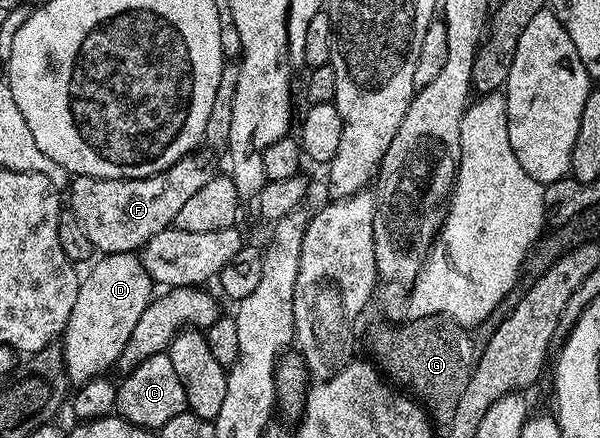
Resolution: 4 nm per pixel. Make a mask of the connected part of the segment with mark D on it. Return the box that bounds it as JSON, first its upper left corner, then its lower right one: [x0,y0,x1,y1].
[62,253,154,383]

